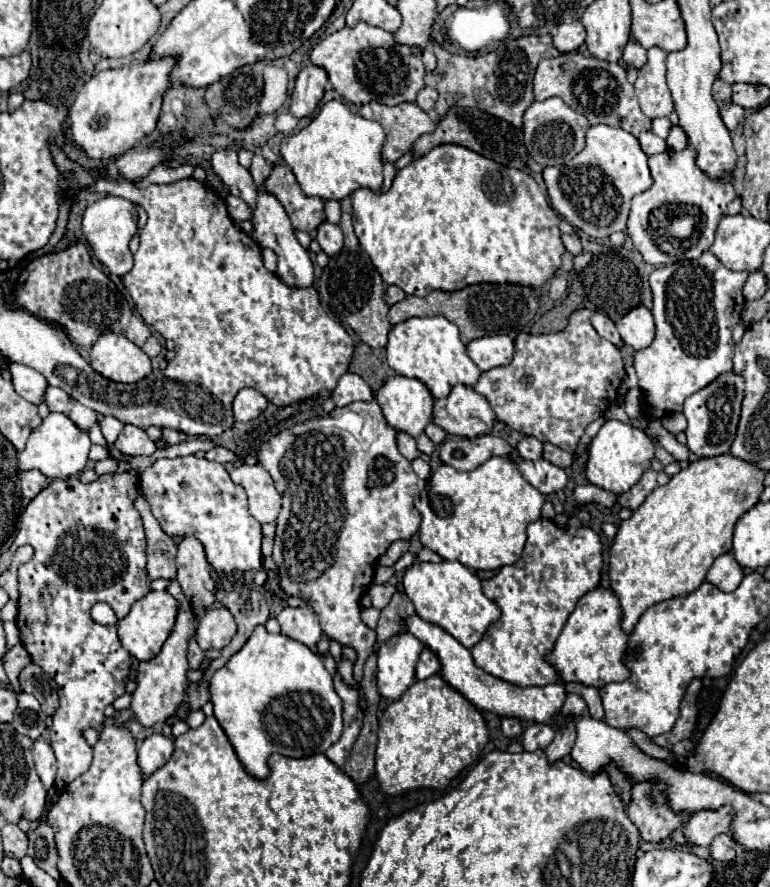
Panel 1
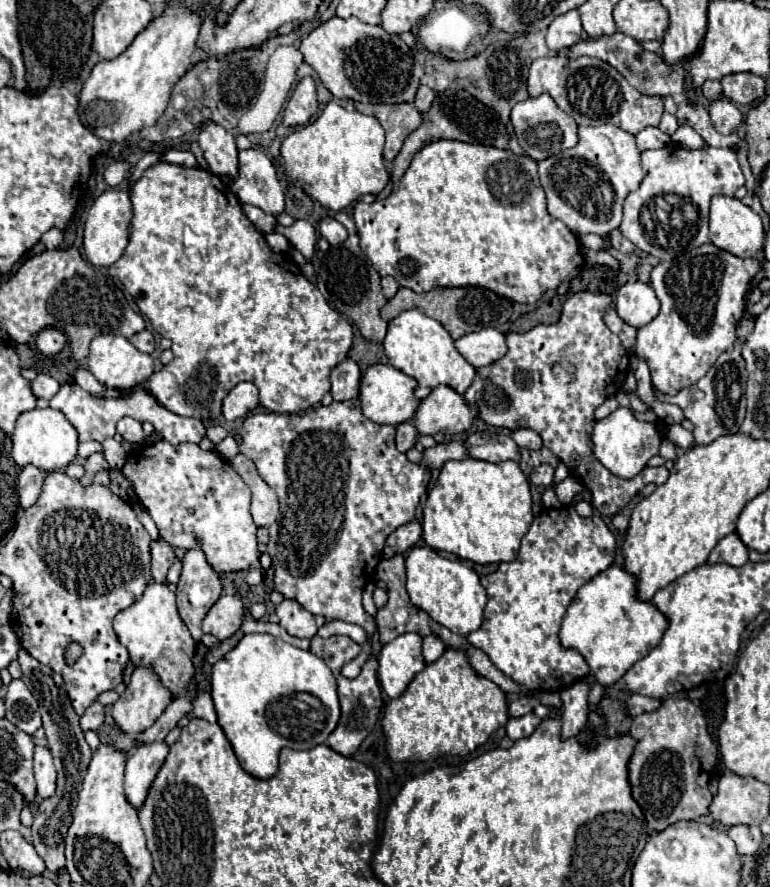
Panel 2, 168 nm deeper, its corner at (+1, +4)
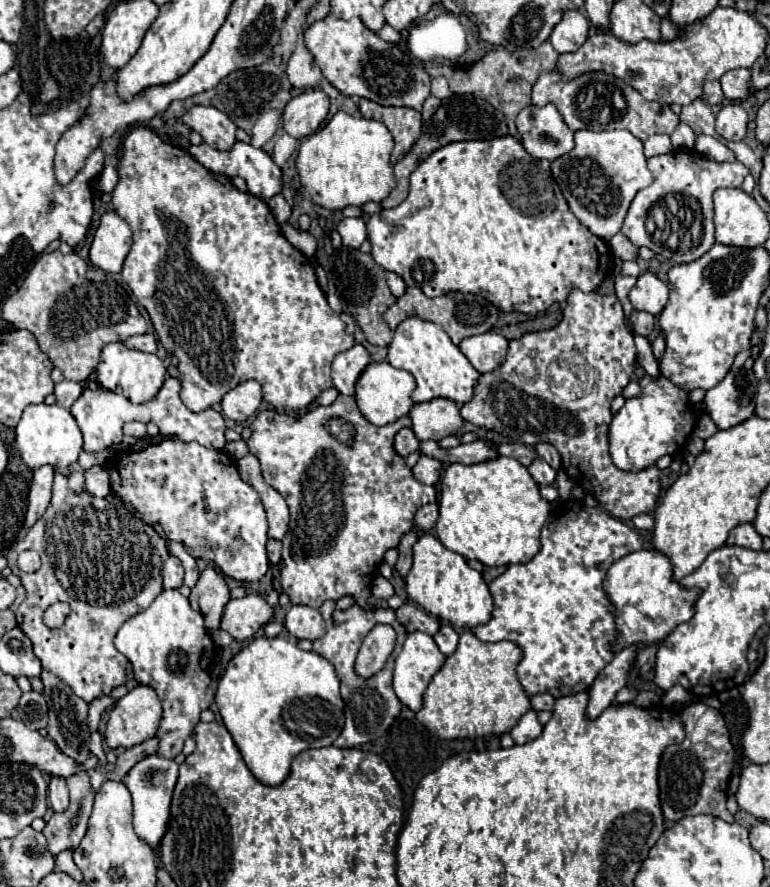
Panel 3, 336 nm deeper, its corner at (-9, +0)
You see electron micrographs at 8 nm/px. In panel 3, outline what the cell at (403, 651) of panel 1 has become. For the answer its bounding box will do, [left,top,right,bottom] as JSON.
[394,633,446,711]

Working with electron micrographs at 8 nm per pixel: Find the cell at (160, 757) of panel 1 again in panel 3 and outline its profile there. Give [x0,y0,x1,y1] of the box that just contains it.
[124,755,178,851]

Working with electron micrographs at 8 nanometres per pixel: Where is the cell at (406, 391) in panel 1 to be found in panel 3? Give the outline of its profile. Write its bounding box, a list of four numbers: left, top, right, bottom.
[356,361,416,425]

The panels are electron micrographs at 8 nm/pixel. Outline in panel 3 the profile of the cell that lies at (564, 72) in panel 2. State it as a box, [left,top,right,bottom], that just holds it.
[532,71,678,141]

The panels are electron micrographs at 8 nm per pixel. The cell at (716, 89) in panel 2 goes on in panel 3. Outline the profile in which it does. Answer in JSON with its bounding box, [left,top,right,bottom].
[702,81,724,105]

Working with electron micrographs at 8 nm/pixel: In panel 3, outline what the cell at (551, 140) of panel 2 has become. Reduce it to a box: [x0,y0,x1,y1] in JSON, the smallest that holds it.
[516,105,574,161]

